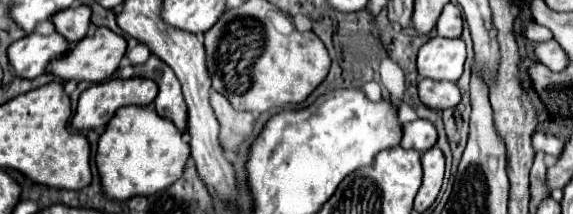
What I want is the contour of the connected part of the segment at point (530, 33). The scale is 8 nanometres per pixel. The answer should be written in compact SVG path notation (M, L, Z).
M528 23L526 29L524 29L524 35L530 41L544 41L544 39L550 39L552 37L552 33L546 27L538 25L538 23Z

